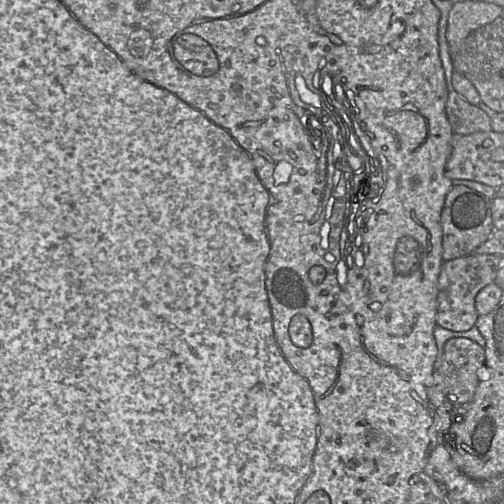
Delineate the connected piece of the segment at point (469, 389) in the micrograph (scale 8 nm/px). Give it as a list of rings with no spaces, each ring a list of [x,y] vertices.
[[[454,337],[446,342],[439,371],[447,397],[454,406],[472,401],[484,367],[485,350],[474,340]]]

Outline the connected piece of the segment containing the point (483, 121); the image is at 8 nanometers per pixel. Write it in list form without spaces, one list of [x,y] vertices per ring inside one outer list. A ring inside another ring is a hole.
[[[455,90],[448,91],[446,115],[456,134],[468,135],[492,130],[491,117],[476,105],[462,98]]]

